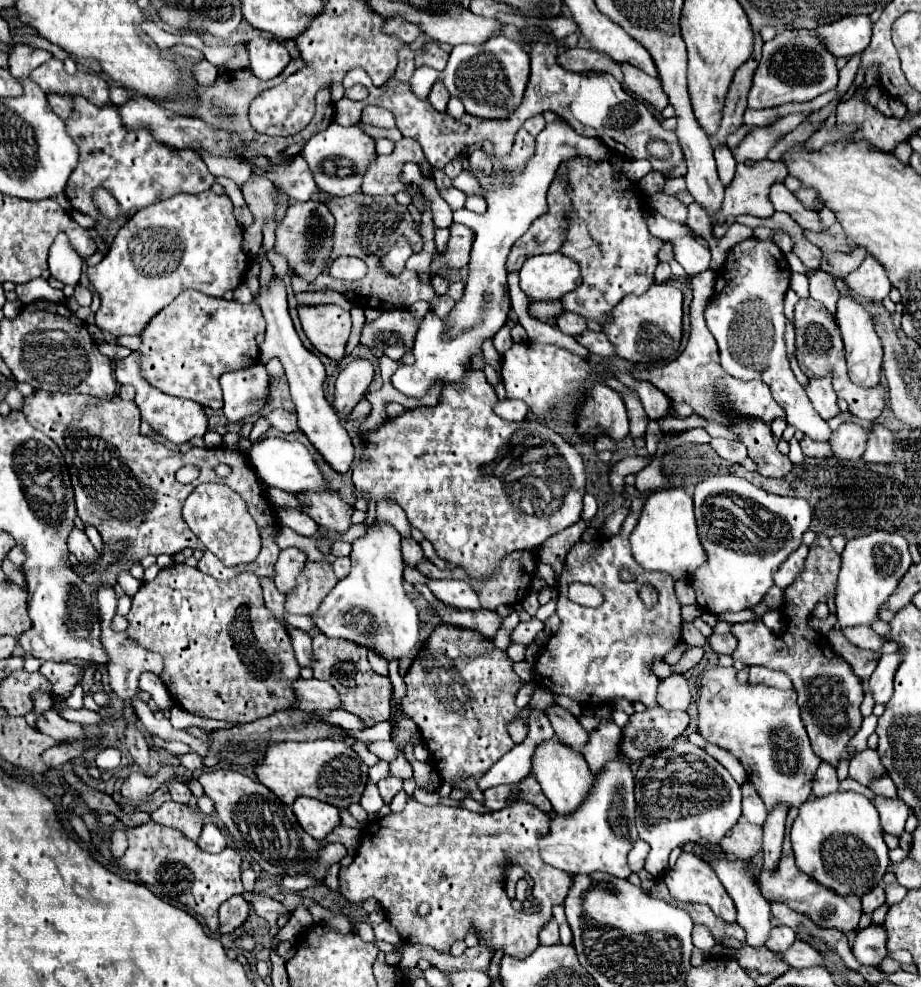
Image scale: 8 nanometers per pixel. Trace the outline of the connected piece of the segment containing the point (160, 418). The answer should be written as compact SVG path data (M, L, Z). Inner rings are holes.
M133 352L131 356L115 362L115 378L117 378L119 384L131 384L137 390L135 404L137 404L137 408L141 412L141 420L149 422L149 426L153 428L153 432L165 436L169 442L173 442L173 444L179 446L179 444L189 442L195 436L203 438L203 434L207 432L207 416L203 412L203 406L197 404L197 402L193 402L193 400L181 400L181 398L175 398L175 396L167 396L161 390L153 388L143 378L143 374L139 370L139 354L137 352Z

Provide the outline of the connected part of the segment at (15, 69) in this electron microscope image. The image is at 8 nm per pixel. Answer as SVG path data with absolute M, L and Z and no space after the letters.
M7 42L9 44L9 70L11 74L31 74L33 68L41 66L53 55L47 50L33 48L23 42Z

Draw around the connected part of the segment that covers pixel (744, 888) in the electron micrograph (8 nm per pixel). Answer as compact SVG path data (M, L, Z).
M703 844L713 856L705 856L703 860L715 870L715 874L719 876L721 884L725 886L725 890L729 892L729 896L733 898L735 902L735 908L737 908L737 924L745 928L747 932L747 944L749 946L765 946L765 940L771 932L771 908L769 908L769 902L763 898L755 878L751 876L751 872L747 870L747 866L741 862L741 860L731 860L723 848L719 844Z

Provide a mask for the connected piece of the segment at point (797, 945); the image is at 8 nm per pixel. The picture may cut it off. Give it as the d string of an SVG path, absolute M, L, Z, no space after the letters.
M795 940L793 946L789 950L785 950L783 954L775 954L779 956L783 962L787 962L791 968L809 968L809 966L825 966L823 956L809 946L807 942Z

